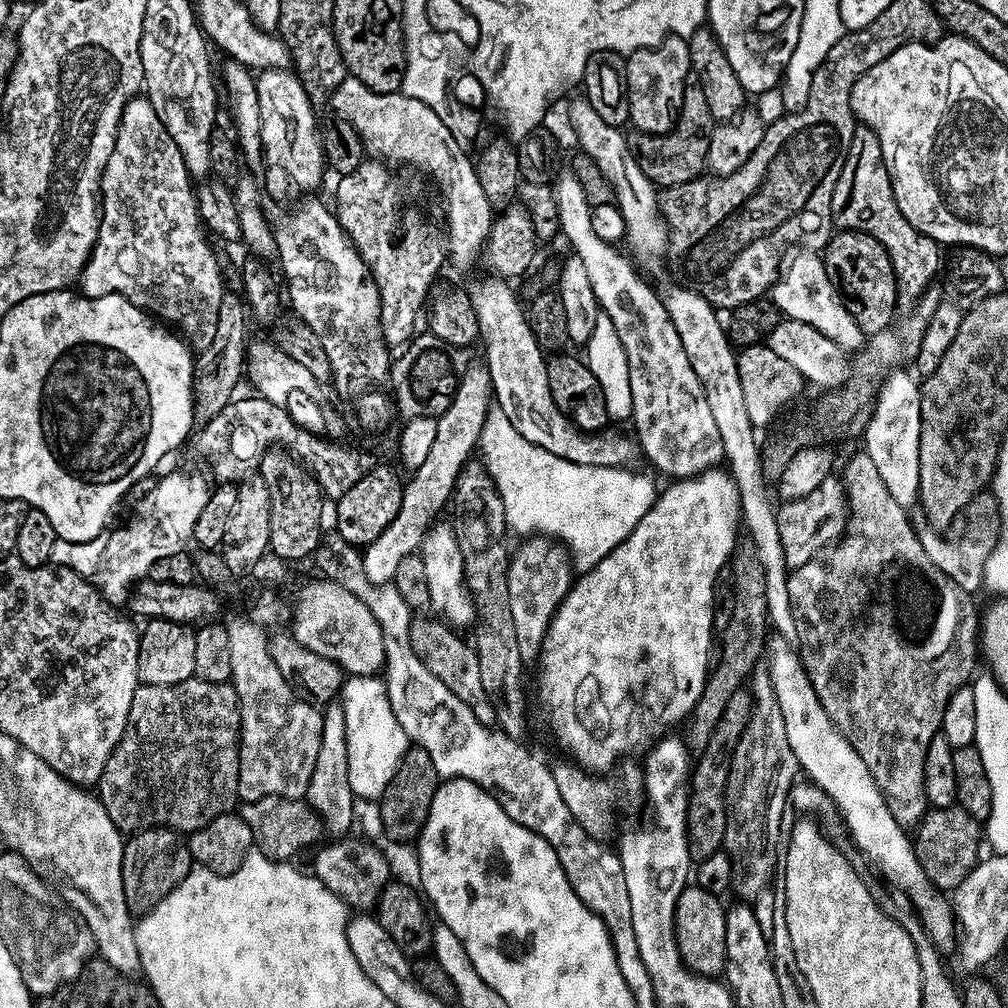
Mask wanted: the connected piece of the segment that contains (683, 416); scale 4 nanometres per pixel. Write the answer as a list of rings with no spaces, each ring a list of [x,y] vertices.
[[[565,170],[560,181],[555,182],[554,197],[559,205],[559,227],[568,235],[568,240],[572,243],[571,251],[582,258],[582,266],[586,266],[586,275],[590,278],[596,303],[600,305],[602,315],[614,322],[614,330],[618,330],[618,342],[622,342],[622,350],[626,350],[632,399],[630,424],[636,427],[634,440],[639,451],[643,457],[645,454],[662,475],[672,476],[668,478],[698,476],[709,468],[717,467],[724,460],[724,447],[718,434],[718,425],[714,422],[714,414],[710,414],[710,405],[706,402],[702,382],[698,382],[698,374],[694,374],[694,366],[690,366],[690,358],[686,358],[686,350],[682,350],[682,338],[678,338],[678,330],[674,330],[674,322],[670,322],[670,314],[660,301],[659,291],[647,284],[649,281],[641,275],[637,265],[629,257],[628,261],[619,252],[621,249],[617,245],[602,242],[602,238],[594,234],[588,221],[590,207],[586,195],[571,170]]]

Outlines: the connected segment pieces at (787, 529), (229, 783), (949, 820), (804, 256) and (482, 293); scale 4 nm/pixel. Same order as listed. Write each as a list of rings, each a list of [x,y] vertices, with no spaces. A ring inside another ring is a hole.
[[[833,474],[814,490],[814,494],[806,494],[806,498],[789,500],[779,505],[778,518],[778,551],[784,559],[784,566],[791,570],[806,566],[818,553],[825,548],[835,545],[844,535],[850,519],[848,506],[848,491],[844,488],[843,479]]]
[[[193,678],[170,686],[140,684],[130,702],[126,730],[110,754],[106,770],[102,770],[98,799],[121,834],[135,834],[146,828],[171,828],[173,832],[191,834],[237,807],[239,781],[240,703],[232,683],[211,684]]]
[[[959,806],[932,808],[920,821],[914,843],[916,857],[924,865],[924,871],[928,873],[929,880],[941,890],[955,890],[960,887],[966,874],[970,874],[972,868],[981,859],[982,824]]]
[[[800,250],[797,253],[789,262],[788,269],[786,264],[783,271],[777,275],[776,282],[770,289],[773,302],[784,311],[783,315],[787,319],[806,322],[806,326],[814,326],[814,330],[826,334],[826,338],[830,338],[845,350],[863,349],[866,334],[860,329],[858,322],[854,322],[850,310],[846,310],[844,297],[830,282],[823,259],[812,250]]]
[[[488,274],[485,280],[470,288],[472,305],[478,314],[480,340],[484,344],[484,356],[488,377],[492,380],[492,395],[495,403],[510,418],[510,422],[534,446],[566,458],[578,466],[606,466],[623,468],[635,465],[638,448],[631,435],[623,436],[613,430],[583,432],[554,402],[550,394],[550,378],[546,378],[546,353],[530,330],[525,309],[520,308],[507,279]]]

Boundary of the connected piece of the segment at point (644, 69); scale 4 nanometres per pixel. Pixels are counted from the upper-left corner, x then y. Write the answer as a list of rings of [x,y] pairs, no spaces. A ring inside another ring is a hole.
[[[665,36],[655,48],[640,48],[626,60],[628,74],[628,118],[637,133],[668,132],[682,110],[682,94],[690,82],[690,54],[687,39]]]

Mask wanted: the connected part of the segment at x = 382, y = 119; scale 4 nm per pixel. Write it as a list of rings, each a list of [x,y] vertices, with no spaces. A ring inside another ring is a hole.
[[[345,78],[330,97],[331,111],[337,116],[344,116],[358,130],[358,134],[364,143],[365,153],[369,157],[379,158],[384,162],[392,160],[405,160],[408,164],[413,164],[420,172],[425,172],[434,183],[440,187],[440,192],[444,195],[444,216],[448,219],[446,224],[446,252],[456,264],[472,264],[484,251],[484,245],[488,238],[488,231],[492,228],[494,219],[493,210],[486,200],[485,191],[482,190],[481,183],[478,182],[476,165],[473,157],[468,157],[464,153],[463,143],[457,139],[450,130],[445,130],[442,118],[426,102],[418,102],[418,98],[405,96],[403,92],[391,92],[382,94],[362,86],[362,82]]]

